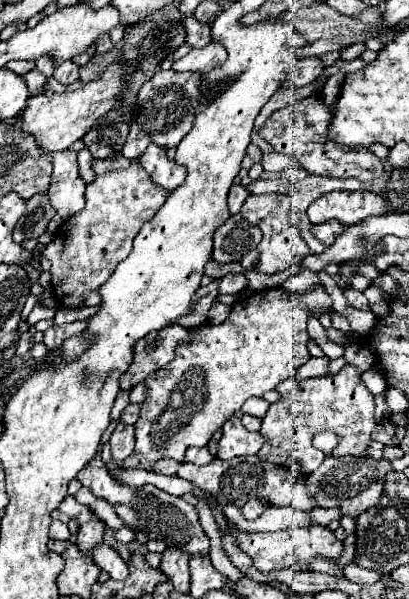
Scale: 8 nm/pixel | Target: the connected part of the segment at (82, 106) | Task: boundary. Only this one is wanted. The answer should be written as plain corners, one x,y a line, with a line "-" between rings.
123,62
111,64
99,80
85,84
83,88
75,90
75,92
43,92
37,96
31,96
27,102
27,108
21,114
23,120
23,130
27,134
31,134
39,146
47,152
61,152
65,148
69,148
73,142
81,140
83,134
103,116
107,114
115,104
117,104
117,96
121,92
121,74
125,74

